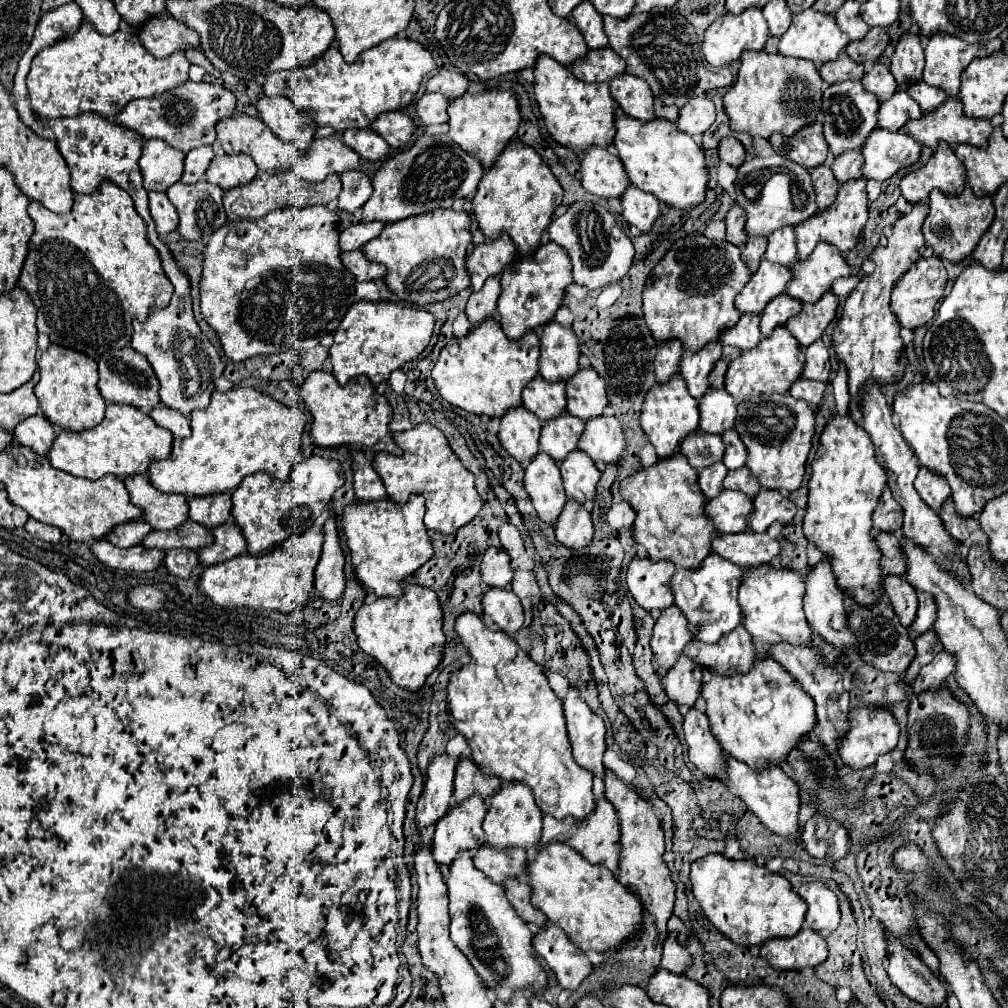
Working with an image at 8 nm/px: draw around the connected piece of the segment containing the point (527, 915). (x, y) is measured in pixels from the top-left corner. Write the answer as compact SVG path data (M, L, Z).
M509 880L509 884L505 884L505 898L509 900L509 904L515 908L515 912L531 922L531 924L537 924L537 926L543 926L545 924L545 914L541 914L539 908L535 908L531 902L529 902L529 884L525 884L523 880Z

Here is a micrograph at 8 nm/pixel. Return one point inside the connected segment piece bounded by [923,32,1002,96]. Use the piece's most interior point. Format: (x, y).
(945, 56)

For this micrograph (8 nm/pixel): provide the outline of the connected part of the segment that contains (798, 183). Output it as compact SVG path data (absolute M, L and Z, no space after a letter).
M751 156L737 168L735 202L745 210L745 230L753 236L769 236L783 226L795 226L817 212L811 176L785 156Z

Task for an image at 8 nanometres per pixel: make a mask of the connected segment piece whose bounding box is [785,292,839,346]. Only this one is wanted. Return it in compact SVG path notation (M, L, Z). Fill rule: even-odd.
M825 292L825 296L821 296L821 300L817 300L813 304L805 304L797 316L789 318L785 328L797 338L799 346L811 344L813 340L821 338L827 324L835 318L837 306L839 306L837 296L833 292Z

